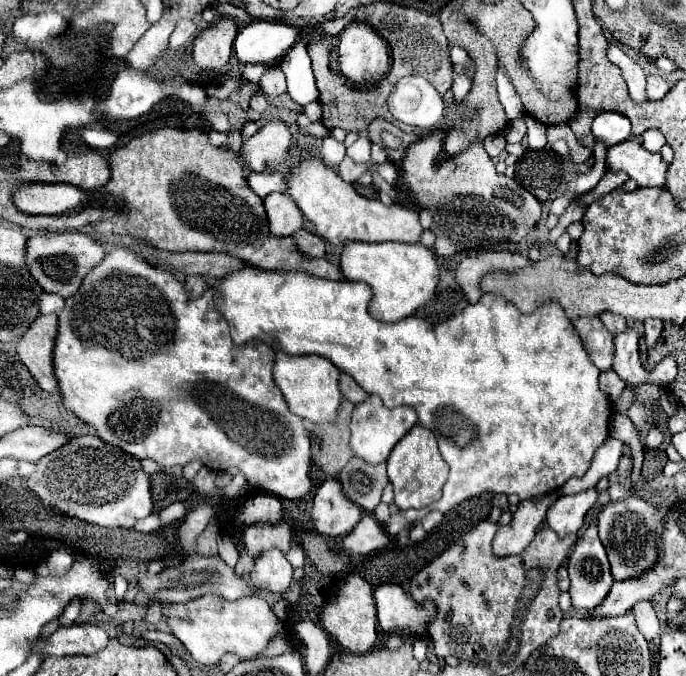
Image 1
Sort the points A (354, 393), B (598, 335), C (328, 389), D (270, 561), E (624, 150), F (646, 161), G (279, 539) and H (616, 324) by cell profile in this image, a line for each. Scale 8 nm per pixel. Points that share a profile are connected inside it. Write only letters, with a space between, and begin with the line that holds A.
A
B
C
D
E F
G
H

